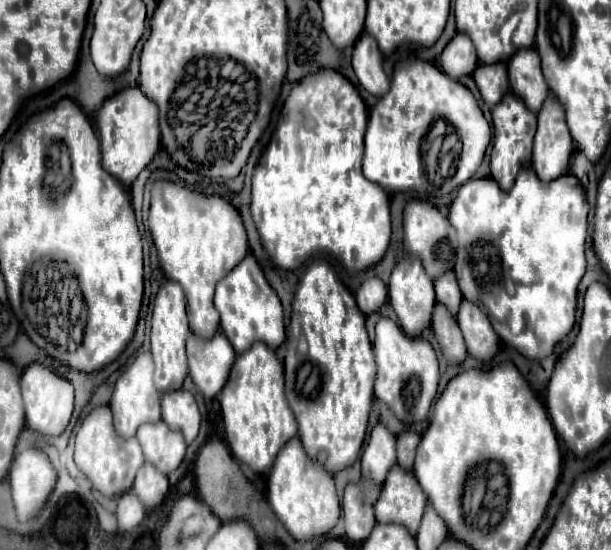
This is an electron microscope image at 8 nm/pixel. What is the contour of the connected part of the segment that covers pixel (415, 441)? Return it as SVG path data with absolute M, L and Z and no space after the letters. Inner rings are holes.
M403 431L397 437L397 465L403 467L405 471L413 469L413 461L415 461L415 449L419 445L419 435L415 431Z

